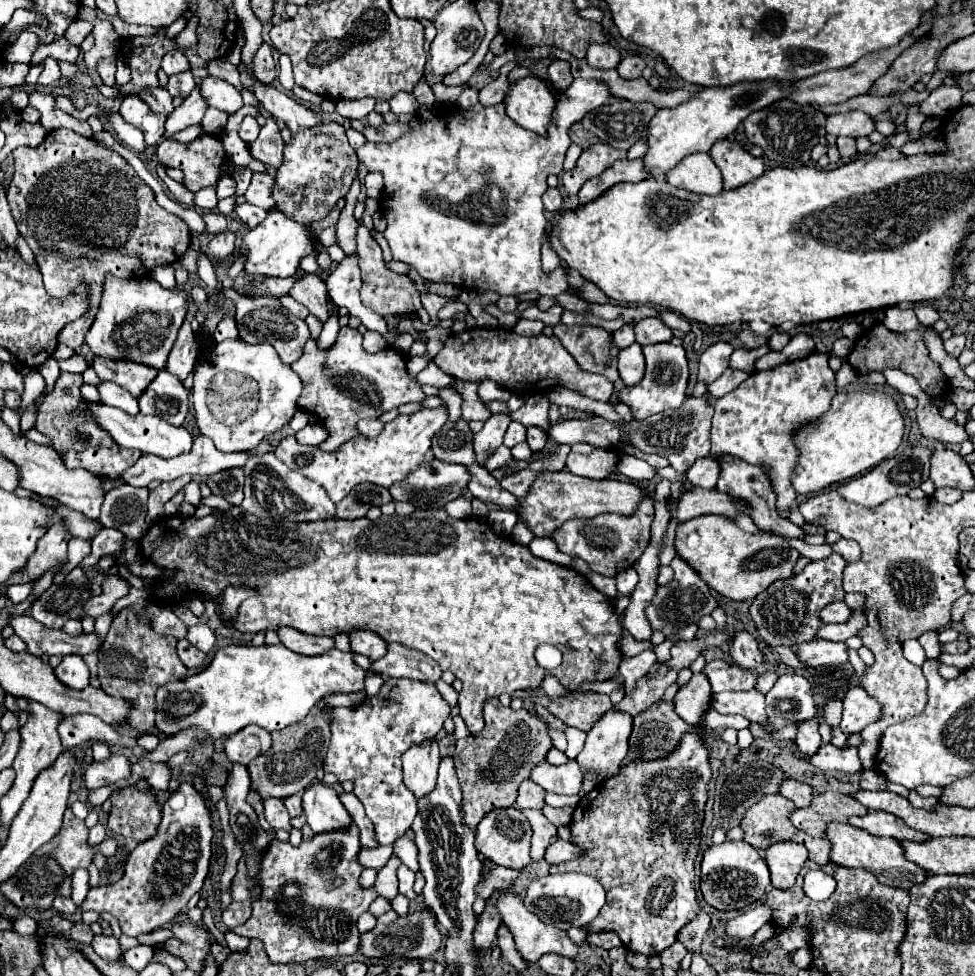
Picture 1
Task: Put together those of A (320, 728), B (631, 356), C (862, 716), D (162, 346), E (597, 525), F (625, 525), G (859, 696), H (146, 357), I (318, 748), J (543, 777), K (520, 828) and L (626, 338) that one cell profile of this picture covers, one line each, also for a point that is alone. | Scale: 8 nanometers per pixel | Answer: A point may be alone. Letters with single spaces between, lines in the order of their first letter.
A I
B
C G
D H
E F
J
K
L

